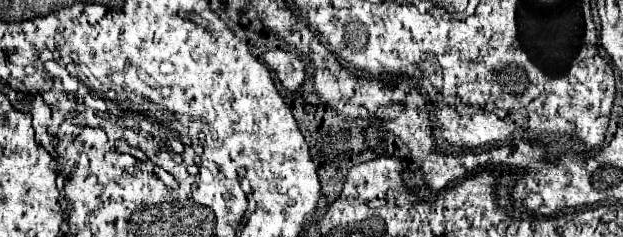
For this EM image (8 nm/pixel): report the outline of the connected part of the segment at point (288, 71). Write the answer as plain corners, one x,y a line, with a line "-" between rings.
271,50
263,58
267,68
281,80
281,84
289,92
299,92
303,88
307,76
307,64
299,56
285,50

